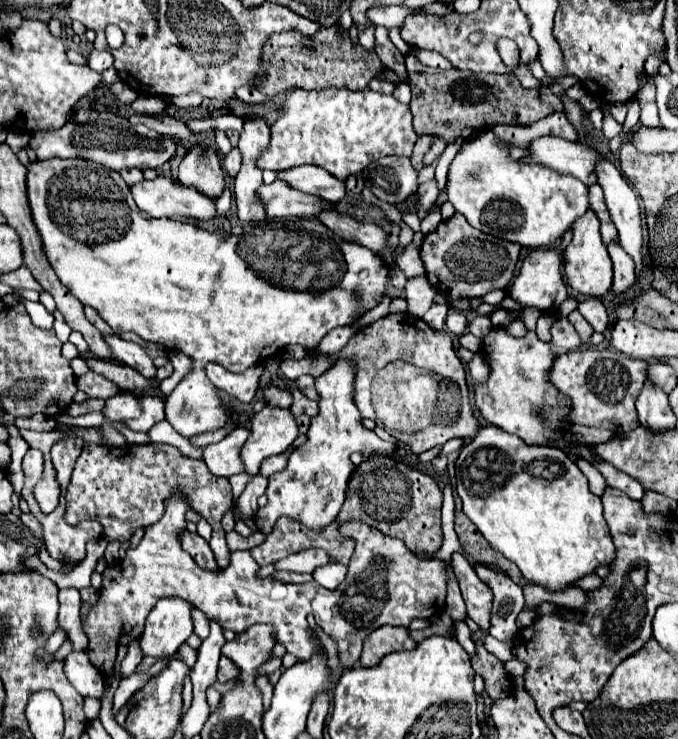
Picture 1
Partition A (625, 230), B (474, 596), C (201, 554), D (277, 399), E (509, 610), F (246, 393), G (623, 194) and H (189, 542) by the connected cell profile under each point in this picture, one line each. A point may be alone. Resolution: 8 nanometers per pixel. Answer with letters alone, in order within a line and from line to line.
A G
B
C H
D
E
F

